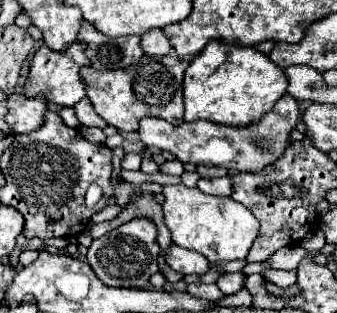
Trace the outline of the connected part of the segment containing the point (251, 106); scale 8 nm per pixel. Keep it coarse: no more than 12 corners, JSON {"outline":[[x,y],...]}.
{"outline":[[208,42],[184,120],[258,122],[288,78],[254,46]]}

